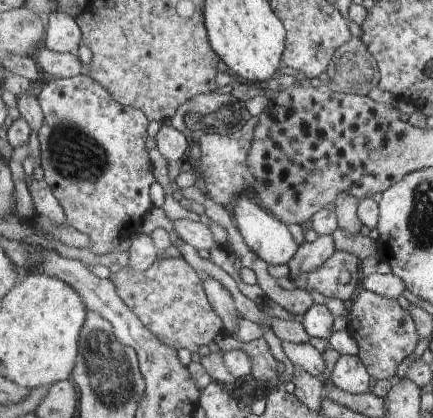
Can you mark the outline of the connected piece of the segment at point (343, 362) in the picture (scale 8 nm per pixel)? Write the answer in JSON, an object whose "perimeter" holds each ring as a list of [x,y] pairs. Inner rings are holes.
{"perimeter":[[[340,355],[330,379],[343,390],[353,394],[363,394],[372,388],[371,376],[368,366],[359,355]]]}

